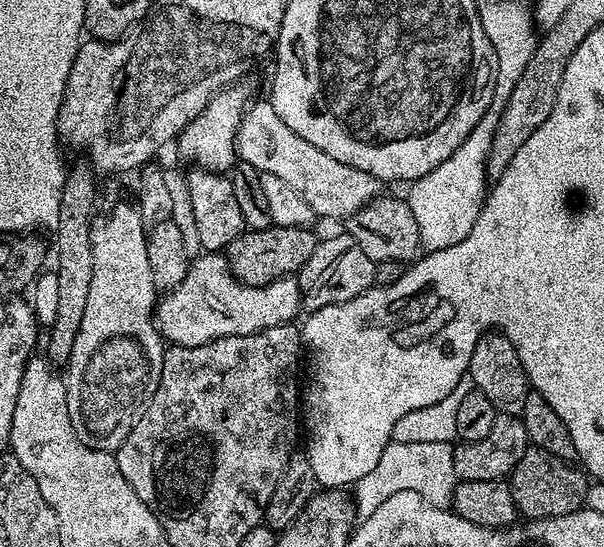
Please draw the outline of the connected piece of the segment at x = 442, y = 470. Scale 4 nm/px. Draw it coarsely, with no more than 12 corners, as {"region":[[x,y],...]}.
{"region":[[391,441],[353,486],[355,511],[417,491],[450,506],[452,442]]}

